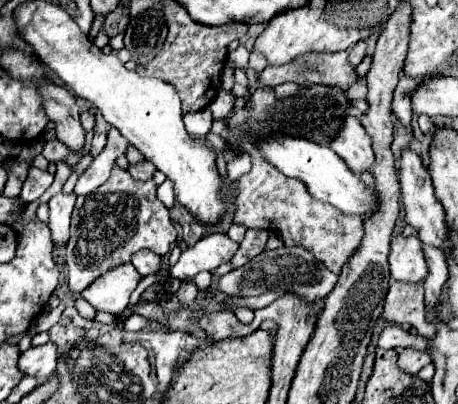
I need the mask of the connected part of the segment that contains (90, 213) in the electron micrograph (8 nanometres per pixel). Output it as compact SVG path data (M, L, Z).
M114 164L110 178L92 194L78 196L76 208L72 214L70 242L64 248L68 264L68 282L74 294L92 284L98 276L116 268L124 262L130 262L132 254L138 250L152 250L160 256L168 252L168 246L176 242L176 230L170 220L170 212L156 198L154 180L134 180L128 170L122 170Z

